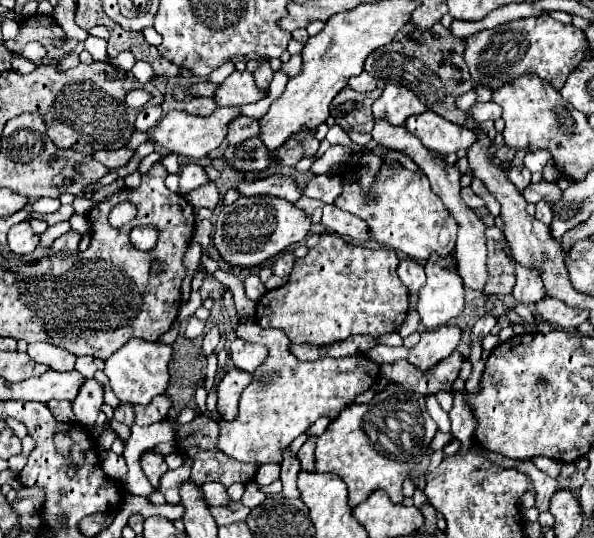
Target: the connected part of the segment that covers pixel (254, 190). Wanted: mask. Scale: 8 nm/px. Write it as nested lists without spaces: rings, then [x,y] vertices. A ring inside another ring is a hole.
[[[276,174],[270,178],[262,178],[262,180],[254,180],[254,182],[242,182],[238,184],[238,190],[242,192],[242,196],[276,196],[288,202],[296,202],[300,198],[300,190],[298,186],[292,182],[292,178]]]

